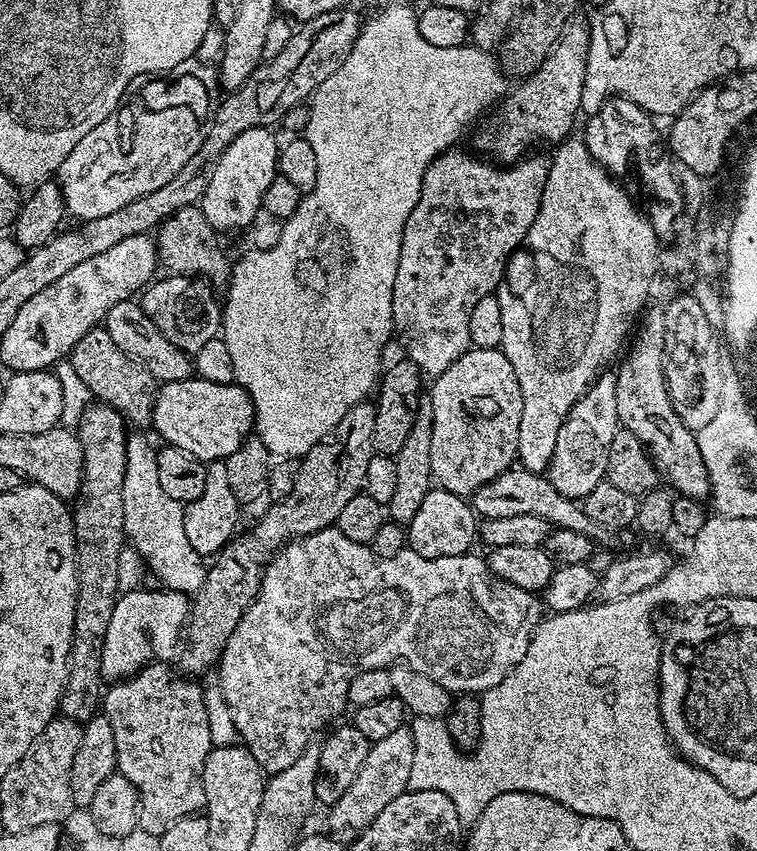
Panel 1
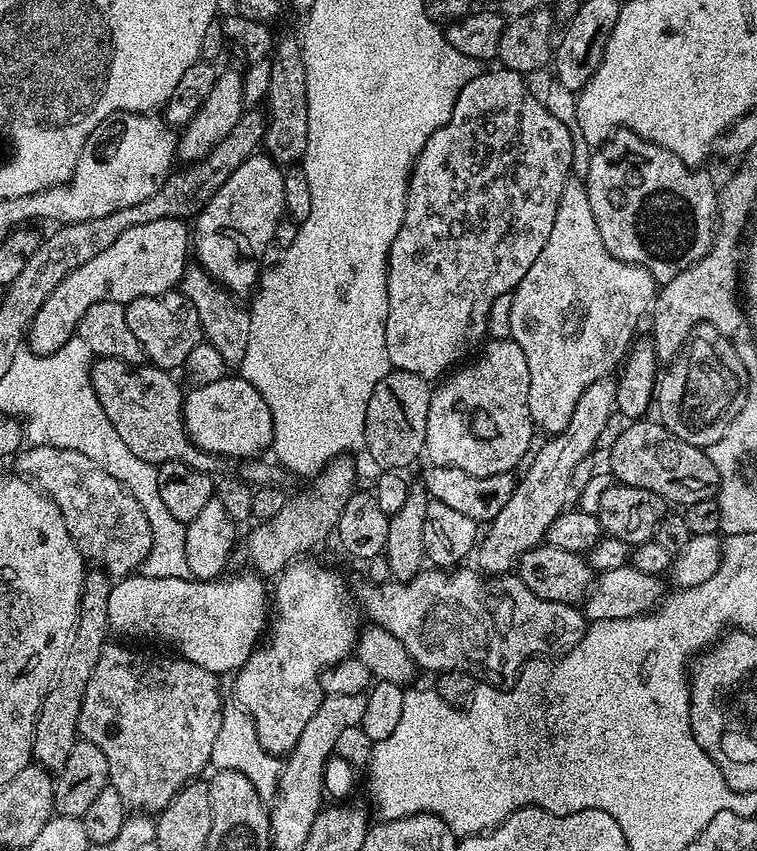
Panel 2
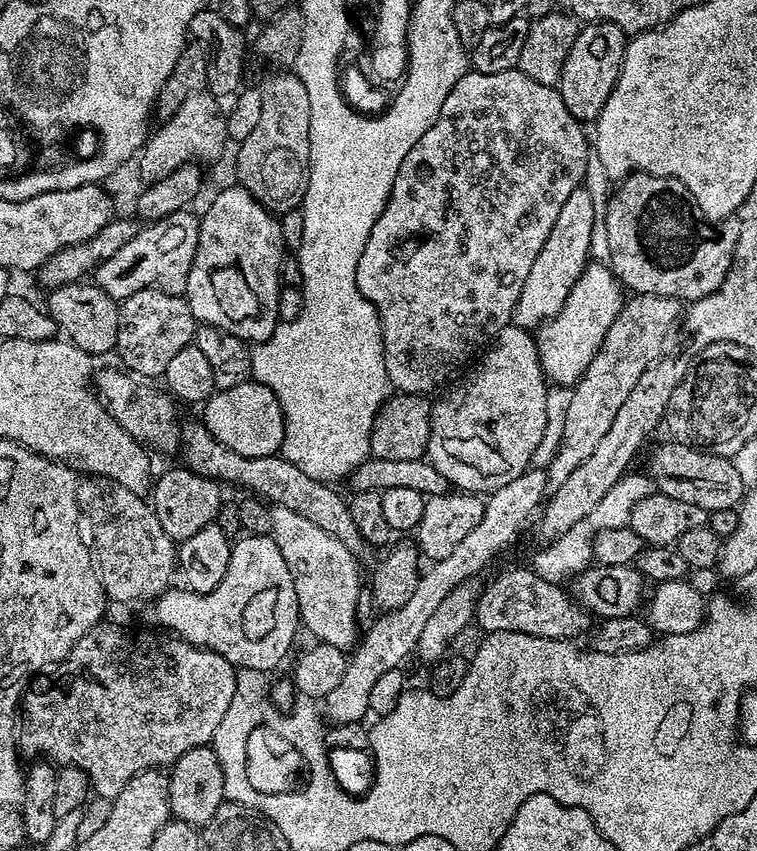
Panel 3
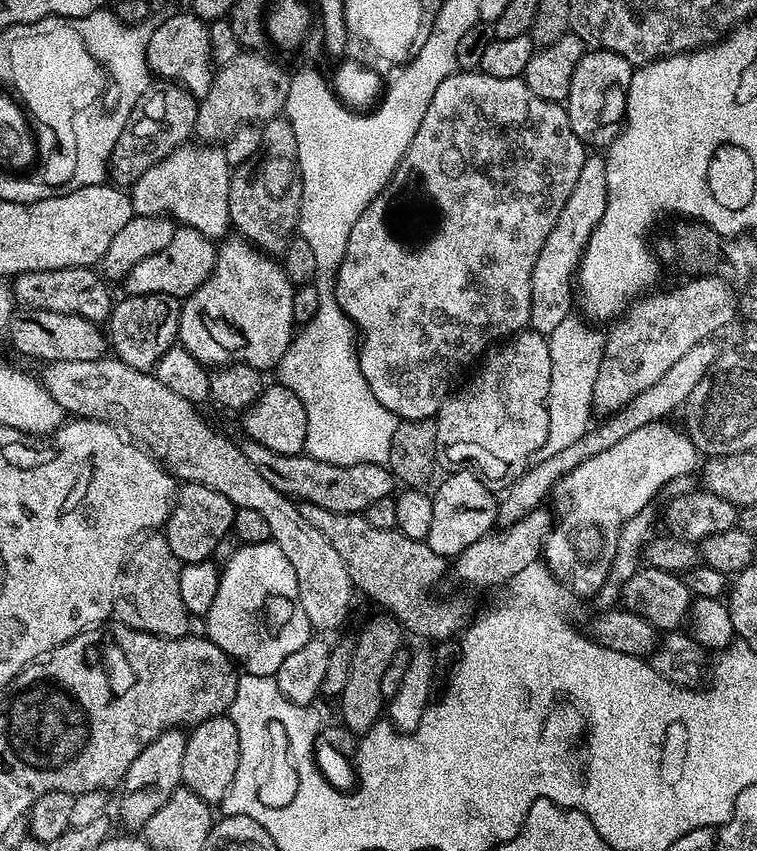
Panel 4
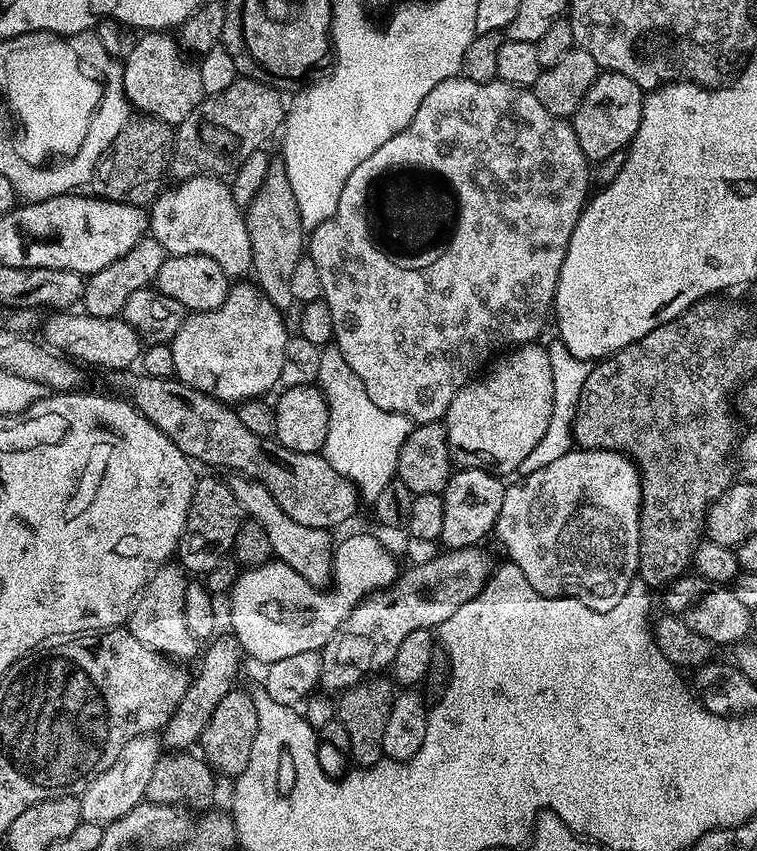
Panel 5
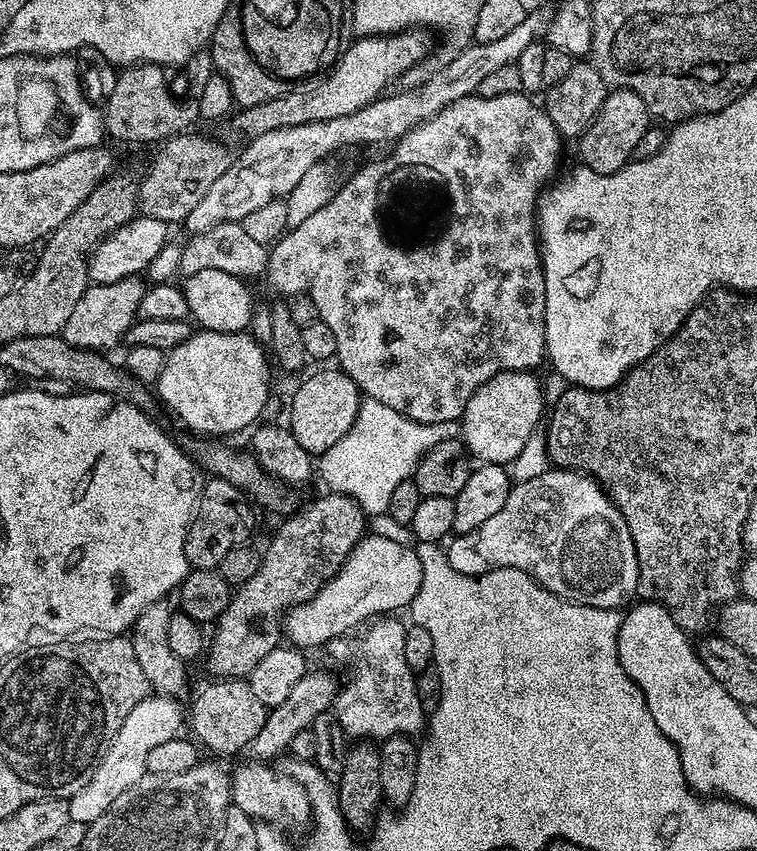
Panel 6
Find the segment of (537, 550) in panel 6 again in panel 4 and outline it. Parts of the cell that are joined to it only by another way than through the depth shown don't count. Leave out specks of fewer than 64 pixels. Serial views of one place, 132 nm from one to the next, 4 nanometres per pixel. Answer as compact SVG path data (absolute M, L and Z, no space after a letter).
M660 421L640 426L609 450L580 463L555 484L550 493L554 523L547 542L544 543L542 556L552 575L565 587L570 590L572 588L582 596L596 593L605 584L611 568L613 571L618 554L618 540L624 524L638 515L642 508L651 505L655 501L654 496L658 496L672 478L693 475L697 471L700 460L697 448L687 433L670 425L667 421Z

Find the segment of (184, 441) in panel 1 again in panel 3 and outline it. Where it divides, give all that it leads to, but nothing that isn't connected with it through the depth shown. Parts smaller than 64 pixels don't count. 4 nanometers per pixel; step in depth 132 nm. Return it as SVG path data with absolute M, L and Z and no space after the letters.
M250 378L238 386L219 389L213 392L209 400L204 401L202 411L202 422L210 434L214 434L218 442L230 446L230 450L246 458L266 458L279 453L284 437L284 415L270 386Z

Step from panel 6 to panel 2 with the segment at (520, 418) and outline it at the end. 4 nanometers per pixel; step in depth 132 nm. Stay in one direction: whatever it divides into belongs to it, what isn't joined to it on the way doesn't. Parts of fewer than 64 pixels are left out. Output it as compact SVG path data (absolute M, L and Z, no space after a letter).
M510 338L489 339L480 354L473 364L457 367L445 384L433 391L424 450L432 464L489 476L519 469L533 447L534 425L528 405L530 366L526 366L522 346Z

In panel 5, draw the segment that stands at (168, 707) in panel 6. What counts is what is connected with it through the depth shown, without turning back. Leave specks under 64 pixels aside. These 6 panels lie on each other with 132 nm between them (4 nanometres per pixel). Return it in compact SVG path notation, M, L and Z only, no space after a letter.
M155 735L136 736L130 742L126 742L126 746L122 746L122 754L118 754L118 758L114 758L110 767L102 770L102 774L98 774L98 778L94 778L94 782L90 782L86 786L86 790L80 793L78 799L81 821L102 825L112 824L118 818L130 814L130 810L134 810L134 806L145 803L146 786L150 786L150 777L154 775L154 766L160 761L161 755L162 744Z

